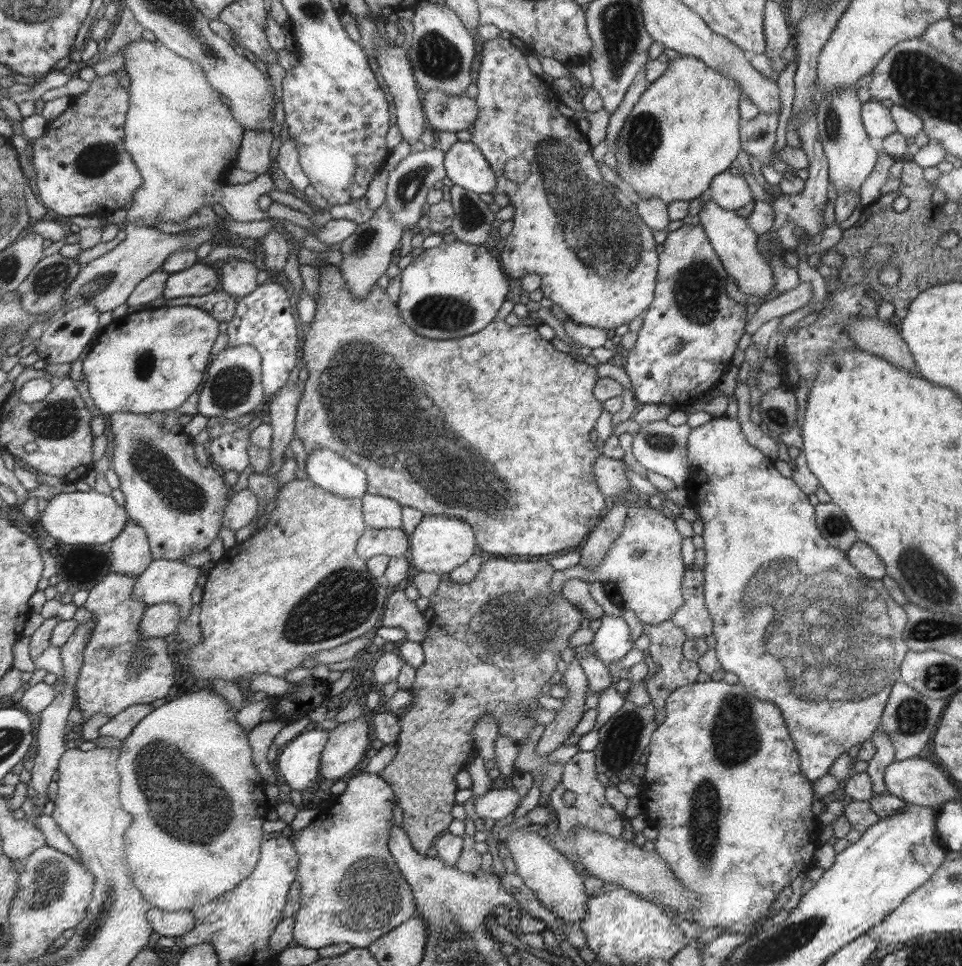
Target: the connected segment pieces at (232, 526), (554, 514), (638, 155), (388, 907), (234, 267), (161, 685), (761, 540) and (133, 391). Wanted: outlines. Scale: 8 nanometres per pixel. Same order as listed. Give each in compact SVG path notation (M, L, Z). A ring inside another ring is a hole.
M247 487L246 490L232 495L230 502L224 508L222 525L230 531L238 531L260 516L258 507L257 494Z
M318 263L316 268L319 272L318 294L315 298L317 309L305 332L302 350L302 361L309 370L309 377L302 384L303 395L295 418L295 434L304 443L307 454L318 447L328 447L365 470L368 475L367 494L386 496L398 502L400 507L410 507L424 515L443 515L470 524L476 534L478 548L494 557L544 556L582 544L584 538L592 533L592 528L602 523L606 510L606 498L603 492L600 492L594 470L600 452L590 440L594 424L602 414L602 401L598 402L592 396L592 388L596 388L597 381L600 380L596 363L572 357L571 353L558 352L548 340L540 338L540 334L536 332L537 326L511 326L499 318L490 322L490 326L486 326L486 330L480 330L478 334L440 340L438 352L432 352L436 350L436 339L424 338L412 328L408 328L405 319L401 317L400 307L390 302L385 289L376 284L364 300L358 300L348 290L349 286L339 265Z
M683 56L665 64L665 70L662 76L654 83L649 84L646 93L635 104L635 107L625 122L623 130L621 130L618 151L615 152L615 155L617 161L616 167L618 168L616 171L623 180L623 185L633 194L638 194L638 196L659 196L666 204L670 204L672 201L689 201L701 197L704 192L709 190L713 178L717 174L728 171L730 164L736 160L738 152L742 150L742 144L740 144L741 110L738 110L738 104L741 104L742 94L741 86L738 86L738 82L734 78L726 78L726 75L722 75L712 67L706 66L706 63L698 60L698 58Z
M364 773L348 780L345 791L322 808L309 826L294 832L297 839L293 845L300 855L297 881L301 884L301 905L295 914L293 939L300 946L318 950L347 942L353 948L368 949L373 942L415 916L417 907L412 887L397 866L389 846L396 797L393 787L379 774Z
M233 258L218 267L222 273L221 288L227 294L236 298L244 298L258 288L257 274L259 270L254 262L249 263Z
M112 574L89 592L83 604L99 616L100 622L86 651L77 684L82 725L96 714L107 714L111 720L132 705L151 705L158 698L170 698L170 694L178 690L178 662L174 662L170 638L142 640L138 632L145 618L146 603L135 597L135 584L137 578Z
M726 416L714 417L701 426L691 429L686 460L689 470L689 481L685 490L690 495L690 507L696 511L698 519L704 523L704 552L706 553L706 566L703 570L704 596L710 616L713 618L713 632L716 638L717 658L721 668L726 672L733 672L738 676L750 693L763 701L770 701L778 706L785 717L789 733L797 743L801 755L801 771L806 778L815 782L828 775L834 761L852 746L863 744L870 740L884 720L885 706L889 702L892 684L900 678L900 664L908 652L909 645L905 642L904 628L907 624L906 611L889 594L888 588L881 580L868 578L857 570L850 562L843 550L838 550L822 537L818 531L815 519L815 507L808 501L808 495L796 486L797 482L784 478L776 468L772 468L772 460L755 446L752 446L740 430L738 418L726 420Z
M147 307L114 320L84 360L85 378L97 408L106 416L180 408L198 390L216 338L218 322L200 307Z

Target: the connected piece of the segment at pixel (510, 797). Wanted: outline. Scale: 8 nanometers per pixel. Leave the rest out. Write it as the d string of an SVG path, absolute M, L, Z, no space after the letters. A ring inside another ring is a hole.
M514 786L501 789L490 788L485 795L475 799L476 814L481 819L502 820L502 818L510 816L519 806L521 797L518 794L518 788Z

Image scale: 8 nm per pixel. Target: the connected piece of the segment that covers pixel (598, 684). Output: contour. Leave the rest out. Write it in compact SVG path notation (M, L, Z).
M592 643L590 645L576 646L575 658L583 668L589 682L589 694L599 694L612 684L613 676L608 666L599 659Z

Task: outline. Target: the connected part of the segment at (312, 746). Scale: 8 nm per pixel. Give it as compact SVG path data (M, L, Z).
M312 729L300 733L280 749L276 772L283 784L302 792L316 784L320 756L329 742L330 730Z

